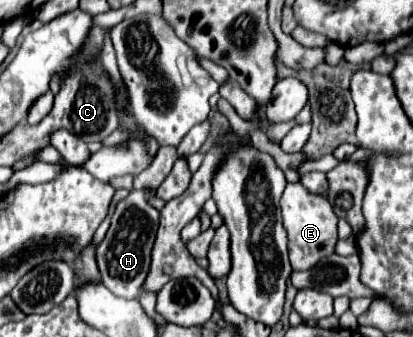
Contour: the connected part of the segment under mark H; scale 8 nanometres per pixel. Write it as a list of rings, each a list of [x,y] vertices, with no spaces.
[[[131,189],[129,195],[115,205],[111,227],[105,239],[97,245],[97,267],[101,273],[101,281],[109,291],[113,291],[113,295],[123,299],[139,297],[141,285],[151,265],[151,249],[157,235],[157,223],[159,211],[147,203],[147,195],[143,191]]]

